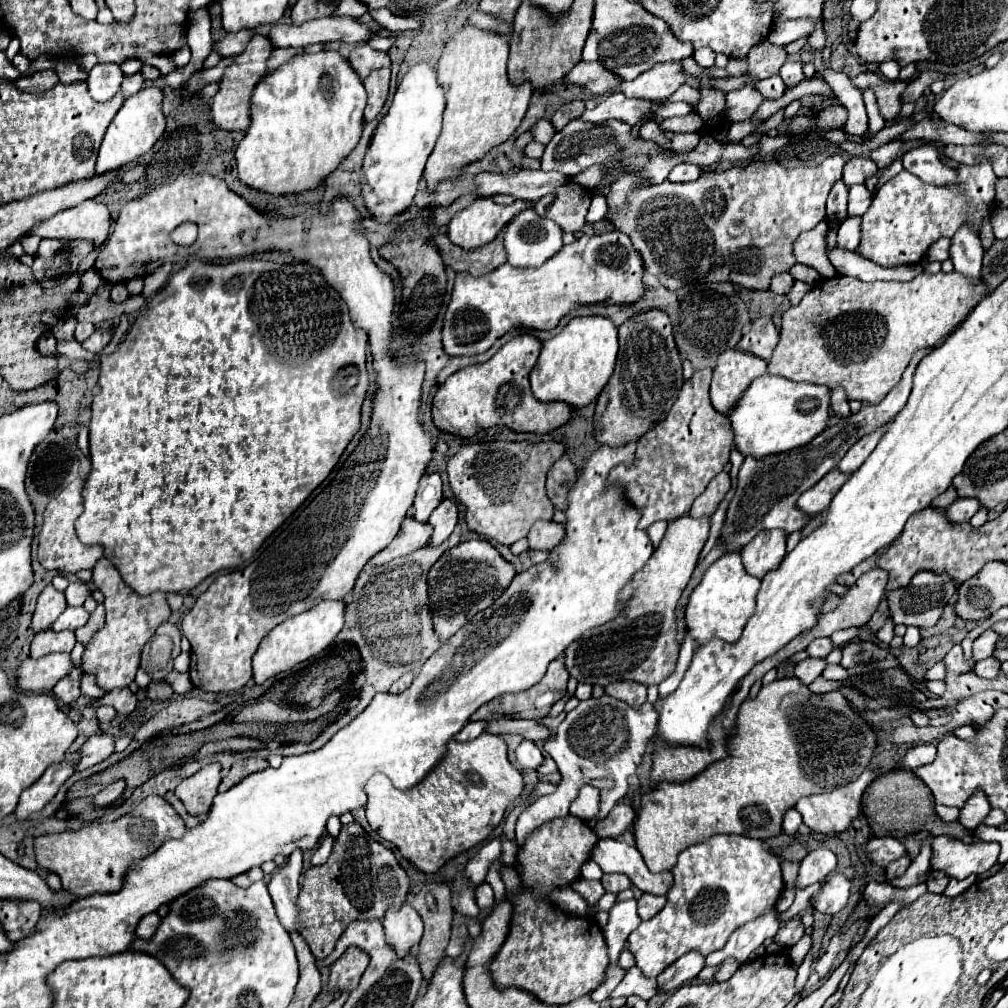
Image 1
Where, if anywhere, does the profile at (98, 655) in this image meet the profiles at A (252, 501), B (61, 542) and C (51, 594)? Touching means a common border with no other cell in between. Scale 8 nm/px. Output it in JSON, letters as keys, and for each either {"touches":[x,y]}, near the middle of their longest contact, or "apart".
{"A":{"touches":[127,582]},"B":{"touches":[96,562]},"C":"apart"}

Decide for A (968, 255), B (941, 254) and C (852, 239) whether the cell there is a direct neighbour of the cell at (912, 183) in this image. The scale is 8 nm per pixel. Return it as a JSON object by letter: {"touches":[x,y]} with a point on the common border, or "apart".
{"A":{"touches":[972,226]},"B":{"touches":[933,244]},"C":{"touches":[859,233]}}

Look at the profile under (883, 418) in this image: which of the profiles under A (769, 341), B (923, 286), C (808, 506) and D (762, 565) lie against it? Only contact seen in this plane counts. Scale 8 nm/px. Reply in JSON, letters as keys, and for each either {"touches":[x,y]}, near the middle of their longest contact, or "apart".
{"A":"apart","B":{"touches":[900,377]},"C":{"touches":[806,490]},"D":{"touches":[759,533]}}

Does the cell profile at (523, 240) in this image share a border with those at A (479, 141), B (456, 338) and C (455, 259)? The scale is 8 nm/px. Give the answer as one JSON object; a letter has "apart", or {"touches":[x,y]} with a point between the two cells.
{"A":"apart","B":{"touches":[533,266]},"C":{"touches":[503,247]}}

